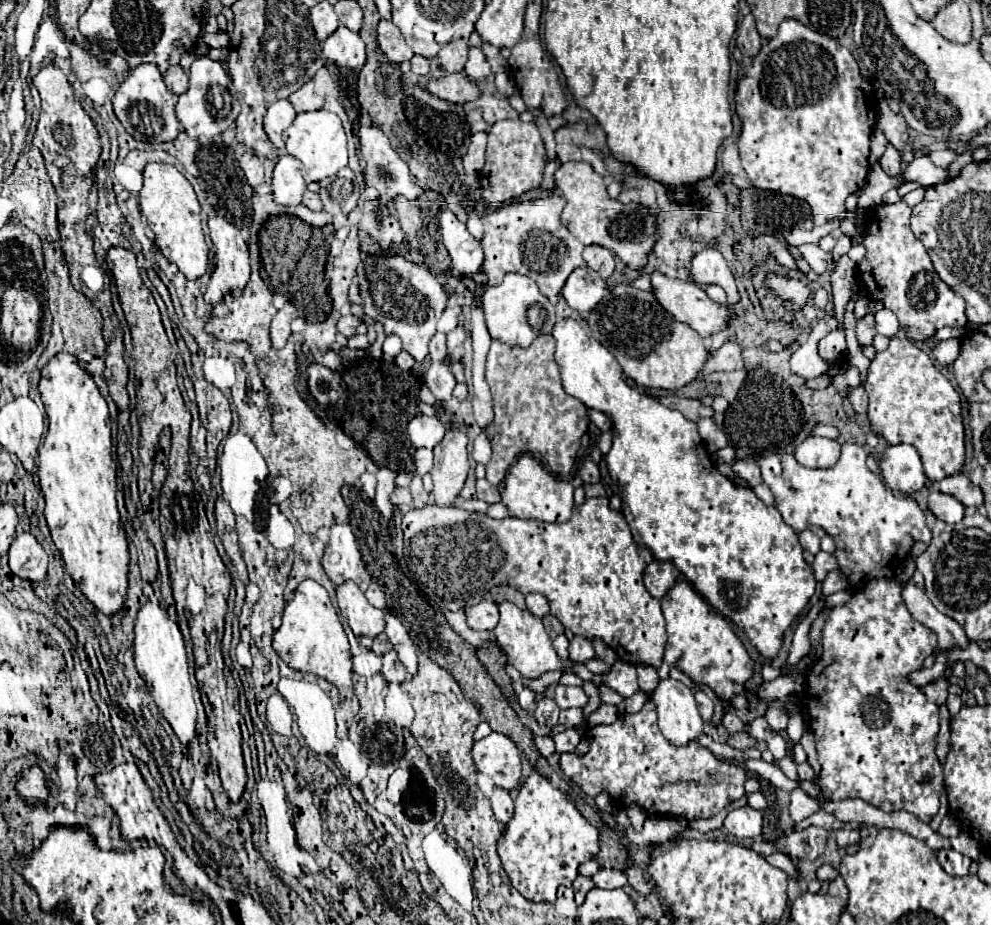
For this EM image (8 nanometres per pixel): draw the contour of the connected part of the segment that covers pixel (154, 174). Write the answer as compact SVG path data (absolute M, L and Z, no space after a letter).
M147 164L143 170L139 204L163 256L169 262L177 264L187 280L197 280L199 276L203 276L207 270L209 248L205 244L201 228L201 206L197 202L191 182L171 164Z

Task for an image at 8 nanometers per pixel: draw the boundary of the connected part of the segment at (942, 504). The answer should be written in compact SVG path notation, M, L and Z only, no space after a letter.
M931 492L929 494L929 510L943 522L947 524L957 524L963 518L963 504L955 500L949 494L943 492Z

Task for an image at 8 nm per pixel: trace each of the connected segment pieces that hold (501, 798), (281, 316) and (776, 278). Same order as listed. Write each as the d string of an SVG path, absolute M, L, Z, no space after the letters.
M495 788L493 796L491 796L491 804L493 804L495 818L505 820L505 824L507 824L513 816L513 798L509 796L509 792L501 790L501 788Z
M289 302L285 304L271 322L271 344L273 348L283 348L287 344L287 338L291 334L291 322L297 318L297 308Z
M779 274L767 276L767 288L775 290L775 294L781 296L793 310L799 310L809 296L809 288L807 288L805 282L791 280L791 278L785 278L785 276L779 276Z

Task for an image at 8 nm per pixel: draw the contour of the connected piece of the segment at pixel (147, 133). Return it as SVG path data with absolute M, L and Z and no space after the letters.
M139 64L129 72L125 82L119 86L113 98L115 116L123 124L123 128L141 142L169 142L175 140L181 132L181 122L175 116L177 96L167 90L163 76L159 74L155 64Z

